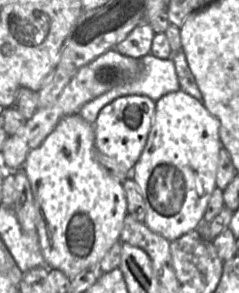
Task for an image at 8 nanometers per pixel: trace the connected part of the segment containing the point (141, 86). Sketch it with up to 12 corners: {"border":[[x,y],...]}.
{"border":[[148,54],[136,79],[86,103],[78,114],[94,124],[119,97],[156,102],[181,89],[172,59]]}

